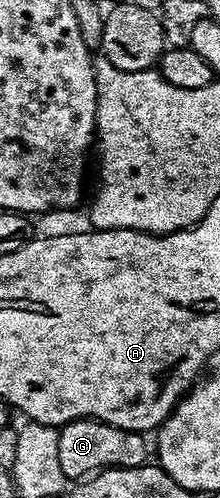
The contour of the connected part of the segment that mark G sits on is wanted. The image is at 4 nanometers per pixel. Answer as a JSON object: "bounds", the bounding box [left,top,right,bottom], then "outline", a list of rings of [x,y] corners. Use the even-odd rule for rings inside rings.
{"bounds":[58,418,151,480],"outline":[[[80,418],[58,429],[59,463],[66,480],[84,480],[99,470],[113,466],[131,468],[146,465],[151,446],[145,443],[146,435],[135,430],[115,428],[94,418]]]}

